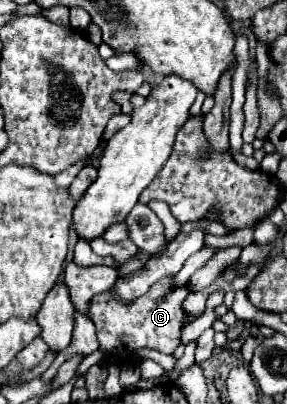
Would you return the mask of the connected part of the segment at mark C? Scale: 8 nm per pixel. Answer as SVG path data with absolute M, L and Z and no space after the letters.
M174 275L160 279L150 287L148 293L134 301L118 299L114 289L94 295L88 303L88 315L96 325L100 351L104 351L104 361L112 361L114 355L126 357L124 361L128 361L128 357L140 349L156 349L160 353L172 355L180 345L182 321L186 319L182 301L188 295L190 295L188 285L182 287L174 285Z

